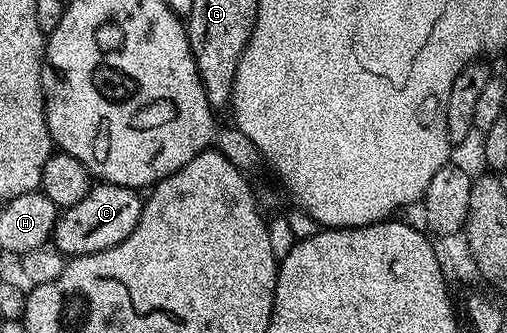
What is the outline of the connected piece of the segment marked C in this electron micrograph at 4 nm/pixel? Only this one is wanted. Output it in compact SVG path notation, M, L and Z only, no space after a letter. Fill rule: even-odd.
M112 182L92 185L81 204L66 207L56 217L54 249L64 256L78 256L101 252L105 248L113 248L113 244L121 244L121 240L125 240L125 236L137 228L137 220L143 211L144 199L135 194L138 193L132 187L118 186Z

